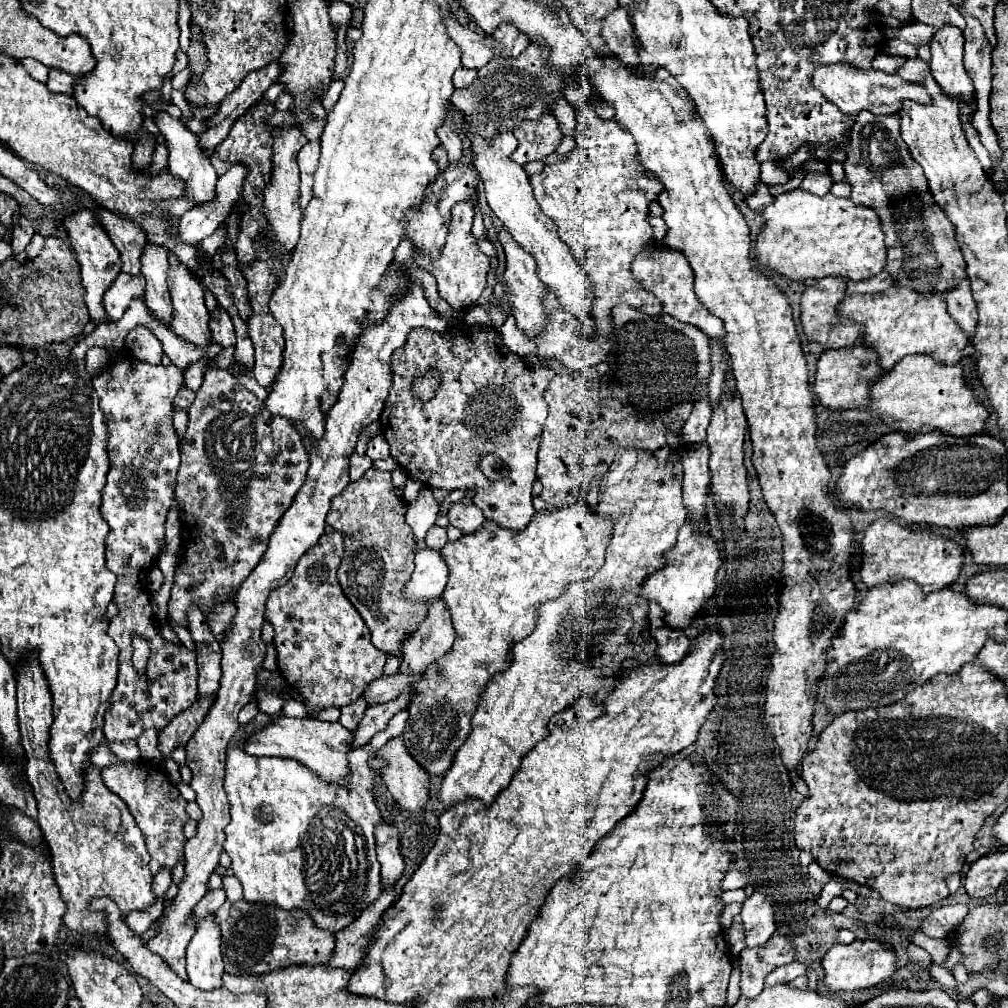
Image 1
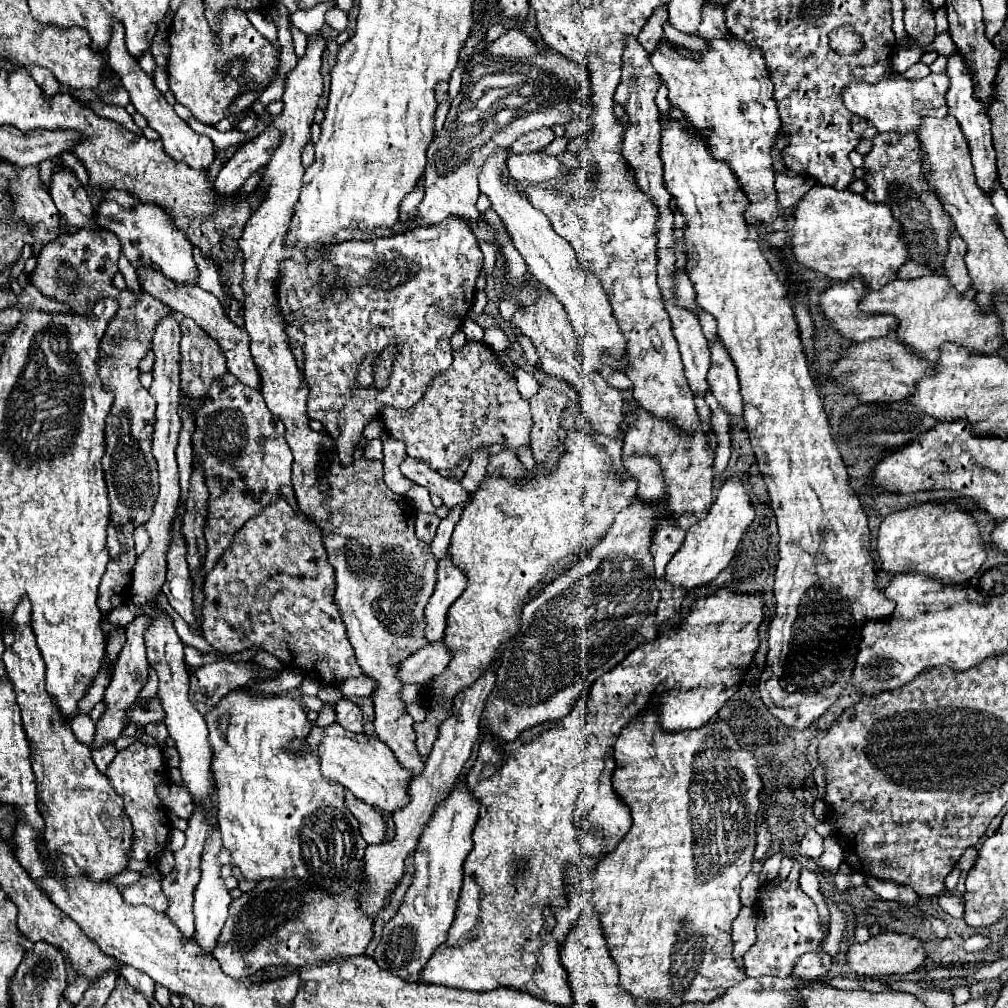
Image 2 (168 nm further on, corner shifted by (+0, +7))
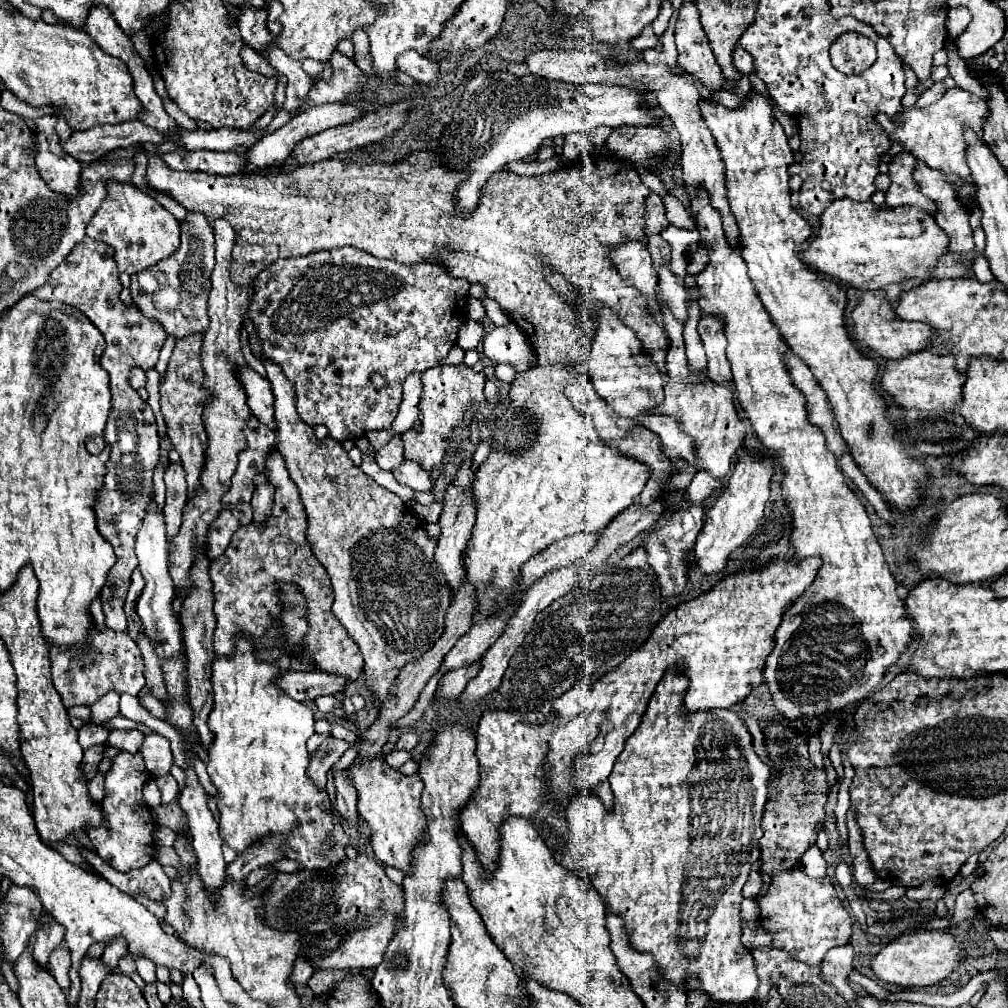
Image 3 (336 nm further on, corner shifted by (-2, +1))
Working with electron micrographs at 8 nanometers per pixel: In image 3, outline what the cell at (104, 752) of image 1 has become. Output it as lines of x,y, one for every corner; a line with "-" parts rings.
85,725
79,729
79,745
83,747
83,751
87,751
93,745
101,745
105,743
109,737
109,731
105,727
97,727
97,725

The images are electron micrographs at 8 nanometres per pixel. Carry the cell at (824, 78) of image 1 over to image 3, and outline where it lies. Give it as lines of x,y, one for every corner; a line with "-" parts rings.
959,87
947,89
947,93
933,105
917,109
915,105
905,109
905,115
901,121
893,123
887,115
877,115
877,123
889,131
889,137
893,141
901,141
905,145
905,151
915,155
917,159
925,159
925,163
933,169
939,169
941,173
953,173
961,179
969,177
969,167
965,161
967,143
963,139
965,127
975,131
979,139
983,139
983,125
989,115
989,107
985,101
977,99
977,95
971,95
967,91
961,91

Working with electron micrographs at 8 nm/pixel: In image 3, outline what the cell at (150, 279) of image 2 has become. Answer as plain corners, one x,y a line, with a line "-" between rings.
243,367
241,369
241,383
245,387
247,393
247,403
251,407
251,413
263,423
267,425
271,431
277,431
277,423
273,419
273,393
271,393
271,385
267,379
259,377
251,367

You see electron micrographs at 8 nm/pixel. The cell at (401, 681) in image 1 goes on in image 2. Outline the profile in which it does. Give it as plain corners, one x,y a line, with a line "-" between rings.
431,643
413,653
411,657
399,663
397,677
401,683
417,683
423,685
427,679
443,673
449,663
449,651
443,643

